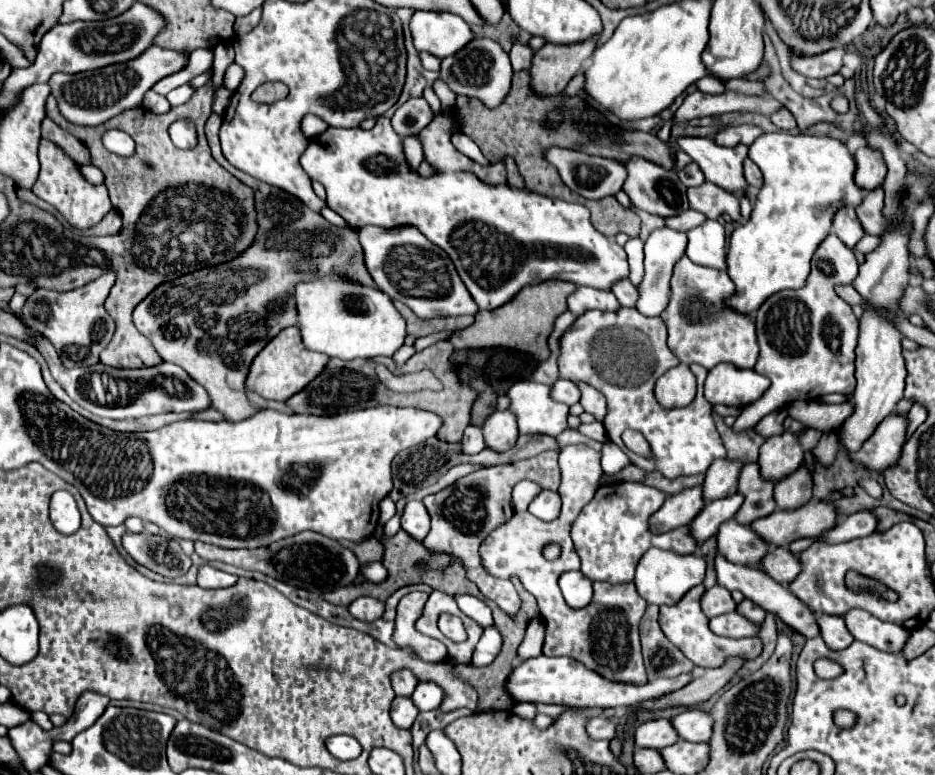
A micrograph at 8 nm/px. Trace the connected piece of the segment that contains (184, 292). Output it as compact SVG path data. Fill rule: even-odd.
M213 113L205 125L213 159L239 181L255 189L259 235L255 243L231 263L207 267L155 287L137 305L137 329L147 339L151 339L165 361L183 367L197 383L207 389L213 401L213 409L225 413L231 421L245 421L261 411L261 407L247 399L245 389L245 379L253 359L283 327L297 323L295 285L325 277L331 271L339 271L349 281L353 279L355 283L363 283L375 289L379 287L365 267L357 229L335 227L291 193L263 183L229 165L221 153L217 137L219 127L221 117ZM229 269L253 271L231 273ZM259 271L263 271L263 279L259 279ZM243 275L247 275L247 283L253 285L235 295L235 289L239 289L239 283L243 283ZM231 295L235 295L233 301L221 303L221 299L231 299Z

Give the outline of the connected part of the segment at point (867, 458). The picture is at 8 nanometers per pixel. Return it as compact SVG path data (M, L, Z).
M891 415L863 443L861 451L851 453L851 457L865 467L873 471L883 471L891 465L895 465L895 459L899 459L899 451L905 445L905 429L907 429L907 417L903 415Z

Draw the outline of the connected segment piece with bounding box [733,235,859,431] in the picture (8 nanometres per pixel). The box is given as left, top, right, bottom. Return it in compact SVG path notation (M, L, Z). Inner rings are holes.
M829 235L815 251L815 259L811 261L811 275L801 289L785 289L771 295L759 309L757 309L757 339L759 339L759 361L755 371L765 375L771 381L769 391L755 403L741 409L741 415L733 423L735 431L753 429L765 415L793 403L799 399L819 399L827 393L853 393L855 391L855 347L859 335L859 321L853 315L851 307L837 295L837 285L851 285L857 277L859 263L855 253L839 241L837 235Z

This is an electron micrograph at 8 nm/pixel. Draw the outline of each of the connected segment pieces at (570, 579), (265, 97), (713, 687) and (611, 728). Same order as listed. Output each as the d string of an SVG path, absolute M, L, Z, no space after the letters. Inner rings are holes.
M567 571L559 579L563 599L571 609L583 609L591 603L591 597L593 597L591 585L593 583L581 571Z
M267 82L259 86L253 93L252 99L259 103L274 103L285 98L289 93L288 87L281 82Z
M727 659L727 663L719 669L703 669L701 675L697 675L689 685L685 685L683 689L669 693L667 697L661 697L657 701L649 701L643 703L641 707L645 709L663 709L669 705L685 705L685 707L693 707L699 701L707 701L715 691L719 691L733 675L735 671L743 665L743 659Z
M593 717L587 723L587 733L593 739L609 739L611 741L615 737L615 723L609 721L607 717Z

